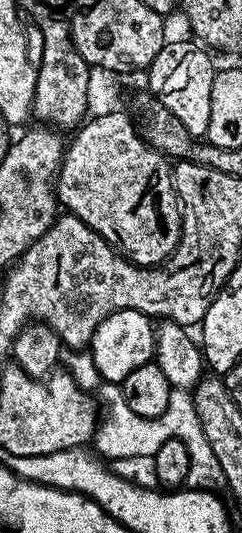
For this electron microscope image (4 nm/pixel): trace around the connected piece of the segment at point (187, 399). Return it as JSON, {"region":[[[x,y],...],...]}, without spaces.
{"region":[[[105,383],[100,386],[105,397],[113,397],[109,401],[109,410],[104,410],[95,434],[96,452],[102,458],[114,457],[117,461],[125,461],[128,457],[145,457],[151,459],[163,447],[167,439],[177,437],[185,444],[189,452],[189,475],[192,484],[199,489],[221,491],[226,488],[223,467],[219,467],[219,459],[215,459],[215,451],[211,451],[211,443],[203,435],[203,427],[199,423],[199,415],[195,415],[193,395],[187,389],[174,389],[167,403],[167,411],[155,419],[143,419],[127,407],[121,394],[121,386],[117,383]]]}

